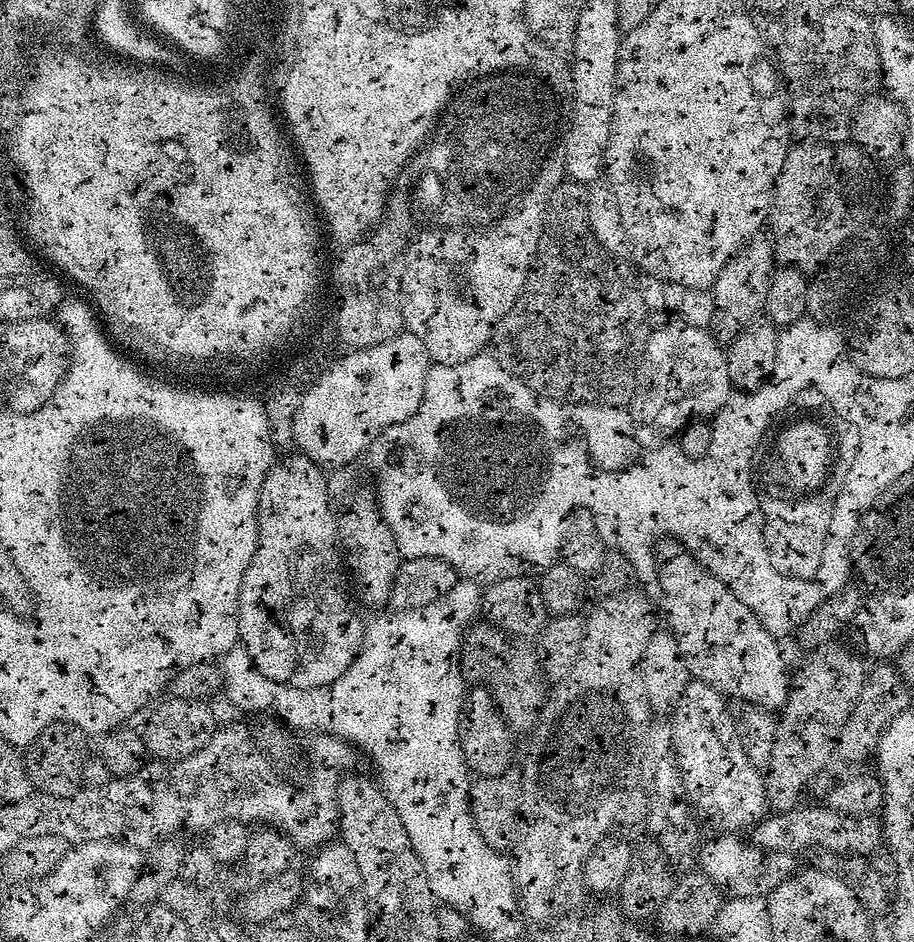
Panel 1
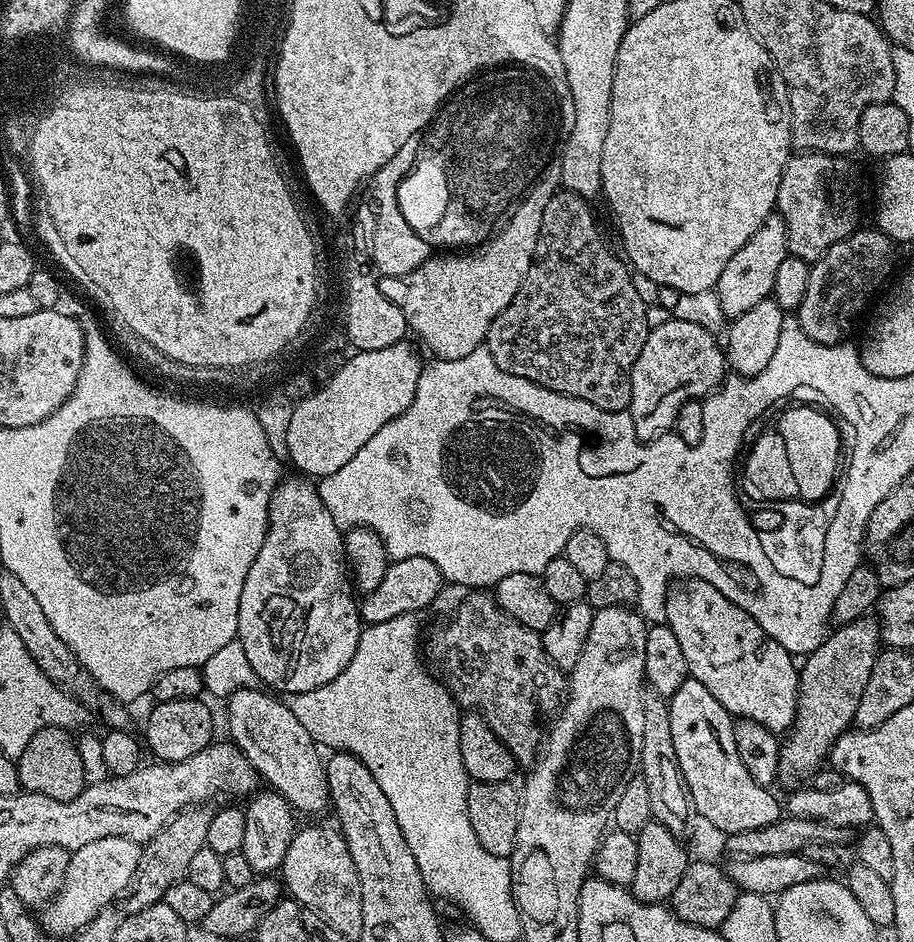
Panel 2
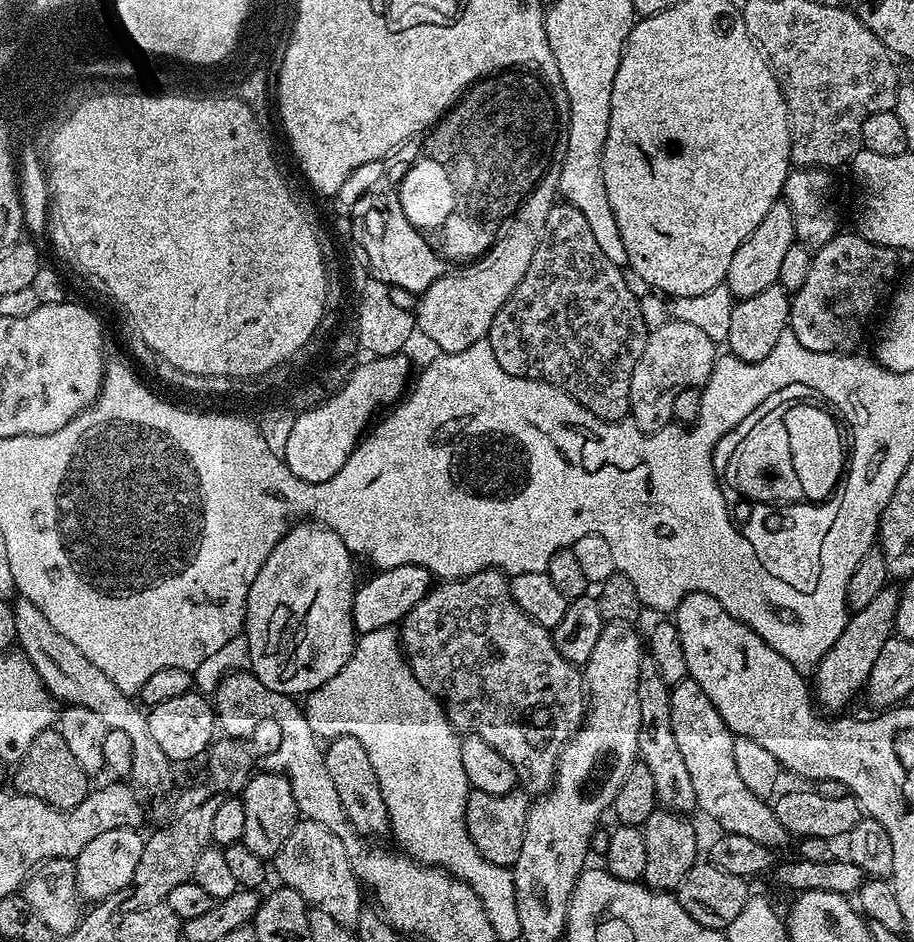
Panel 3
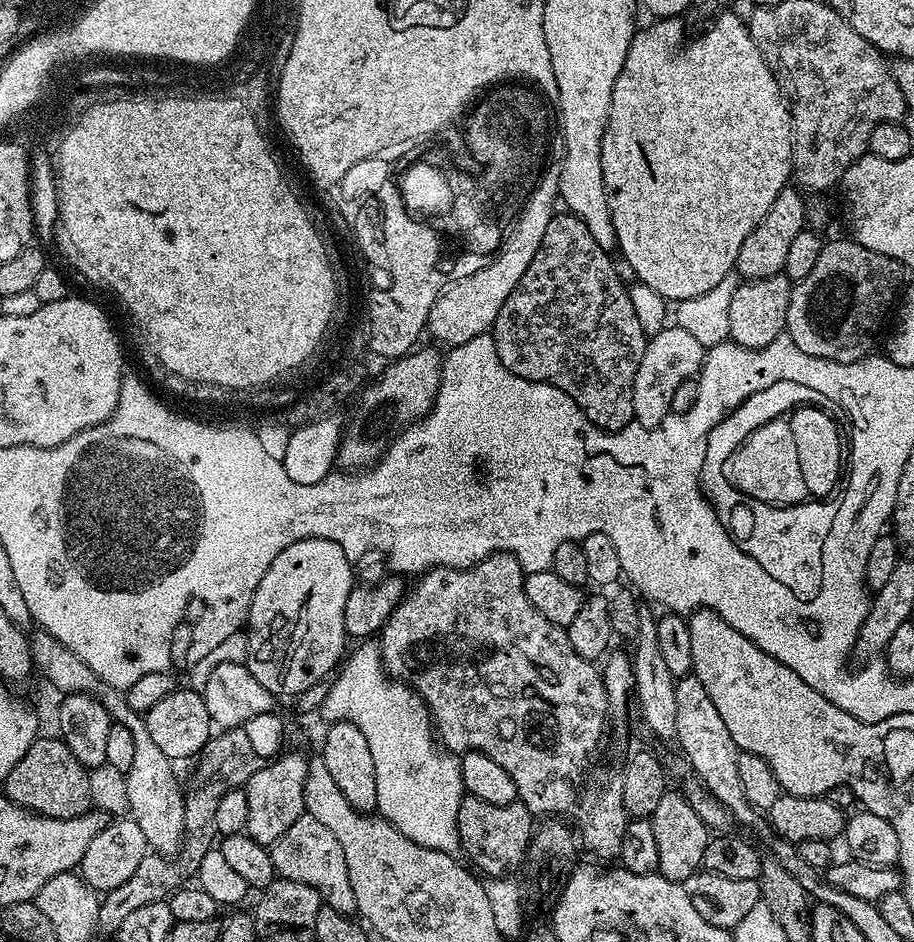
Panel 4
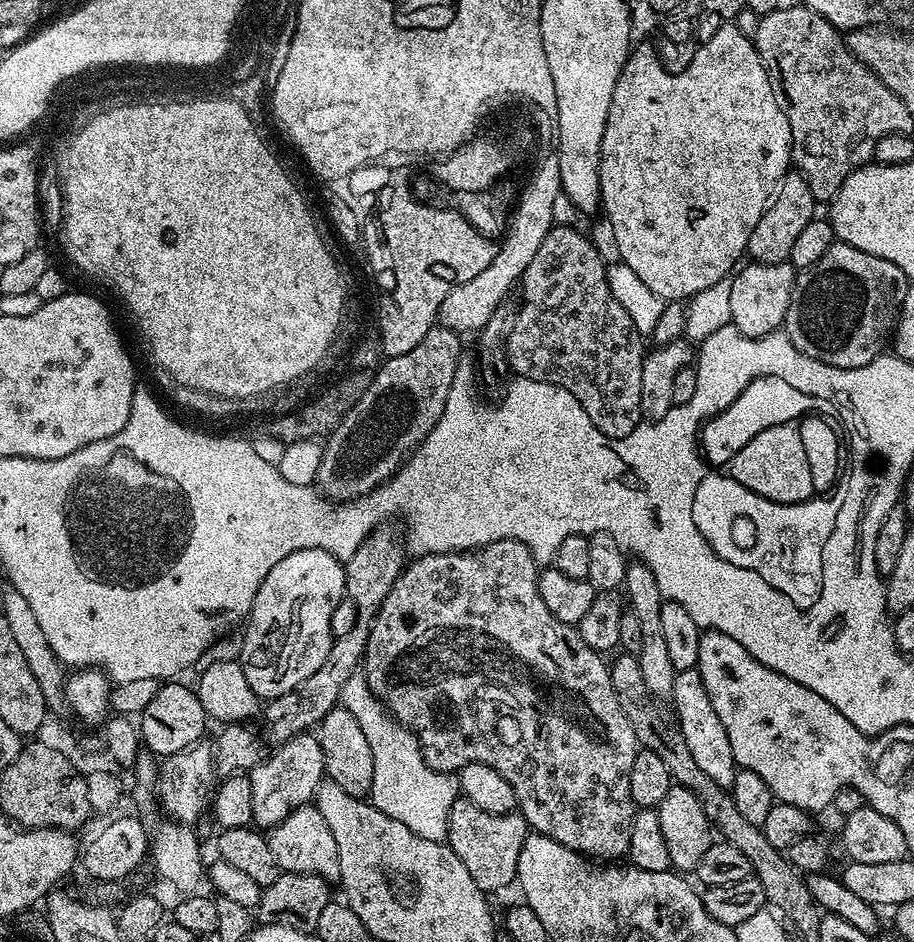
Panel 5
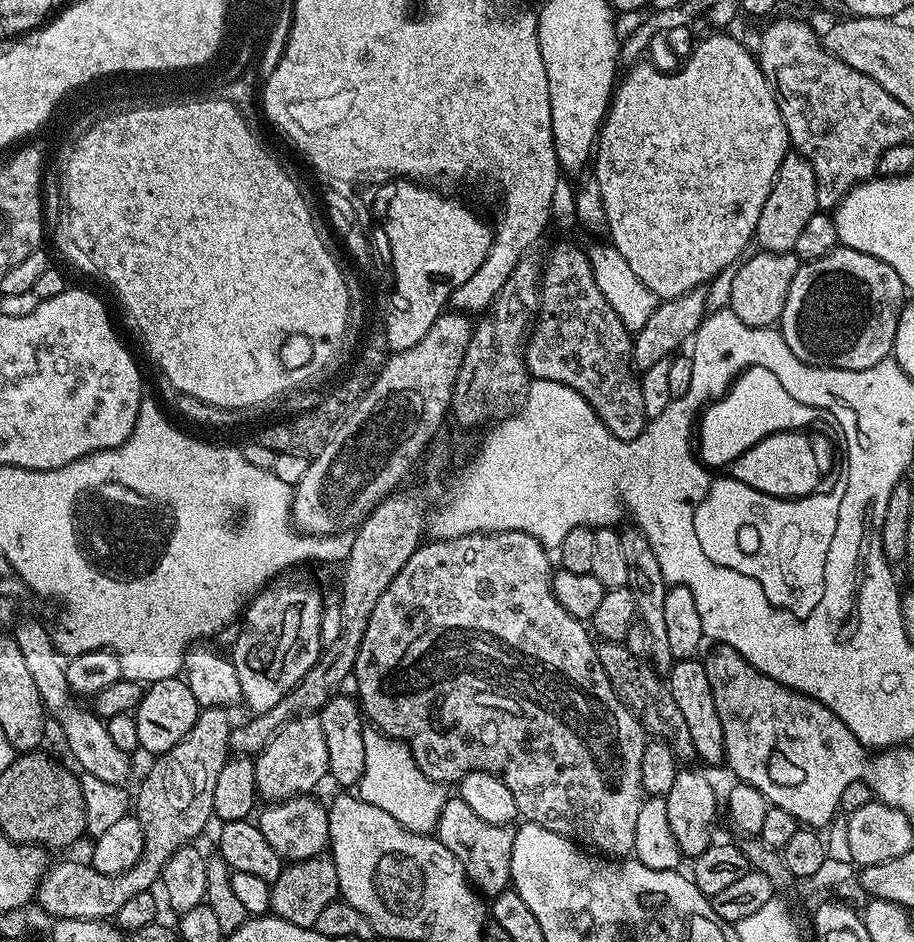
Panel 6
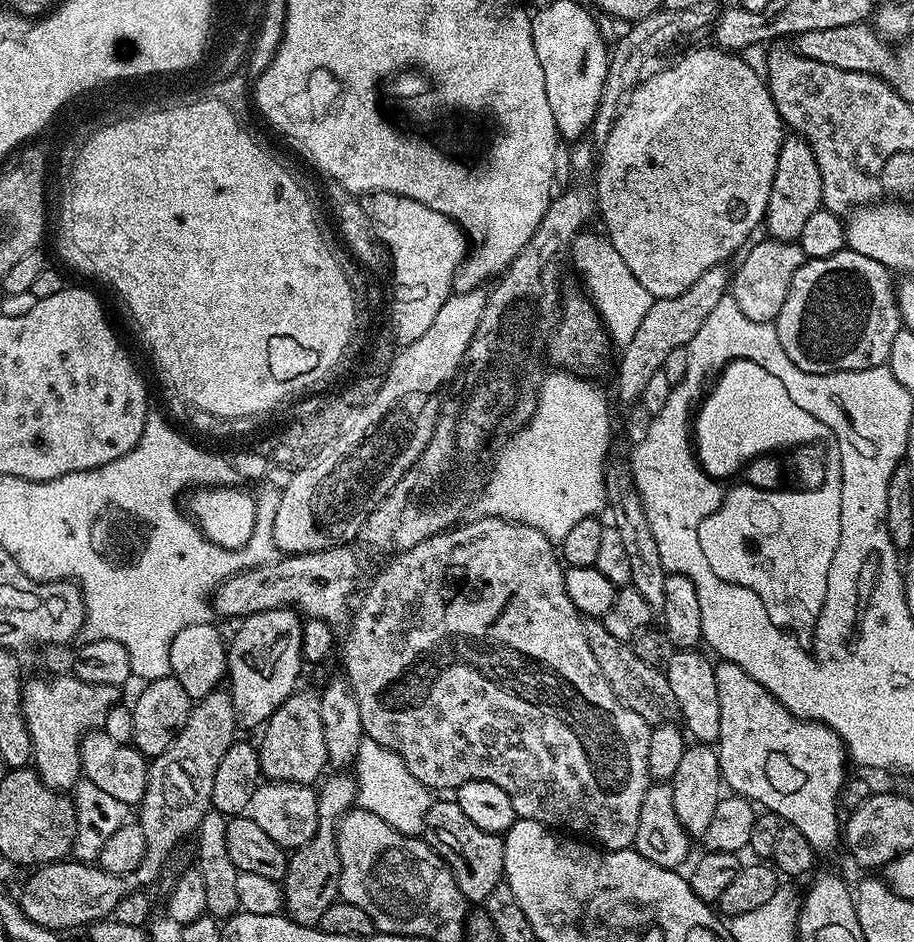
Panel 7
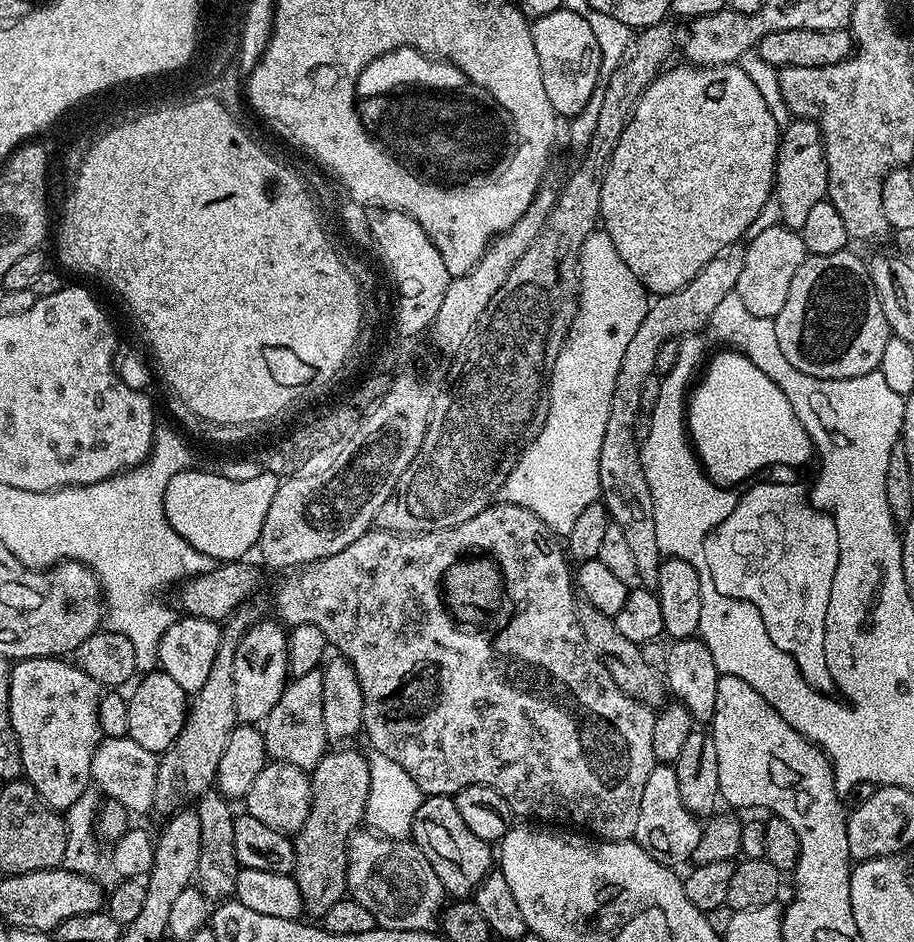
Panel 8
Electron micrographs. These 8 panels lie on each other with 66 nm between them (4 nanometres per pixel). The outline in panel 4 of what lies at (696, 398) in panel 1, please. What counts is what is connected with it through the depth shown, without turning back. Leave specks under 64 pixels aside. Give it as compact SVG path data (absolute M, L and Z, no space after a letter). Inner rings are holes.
M675 324L666 326L658 334L649 337L646 350L634 376L633 419L642 428L654 428L671 413L674 390L682 382L693 379L704 362L706 348L693 334Z

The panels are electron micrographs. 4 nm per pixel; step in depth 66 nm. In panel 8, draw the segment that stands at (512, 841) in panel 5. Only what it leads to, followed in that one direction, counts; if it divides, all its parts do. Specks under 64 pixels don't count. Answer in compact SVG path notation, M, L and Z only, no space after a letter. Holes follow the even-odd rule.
M425 796L424 801L418 806L418 814L414 814L412 823L412 843L430 858L430 866L434 866L434 872L444 886L445 893L456 900L467 900L475 893L476 888L488 877L489 872L494 868L494 848L489 841L478 838L466 822L462 822L462 814L458 814L458 806L455 799L450 796Z

